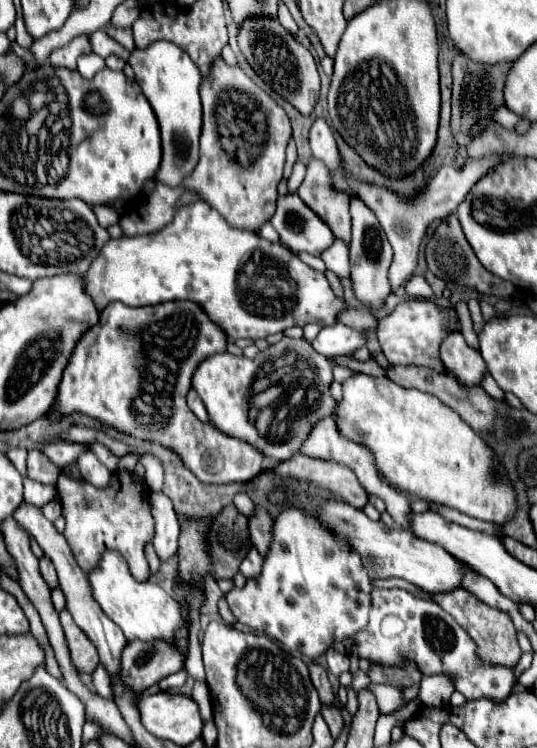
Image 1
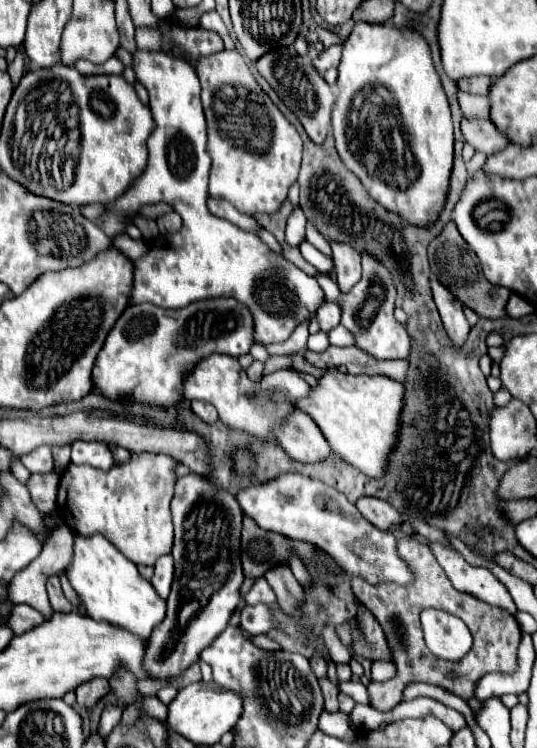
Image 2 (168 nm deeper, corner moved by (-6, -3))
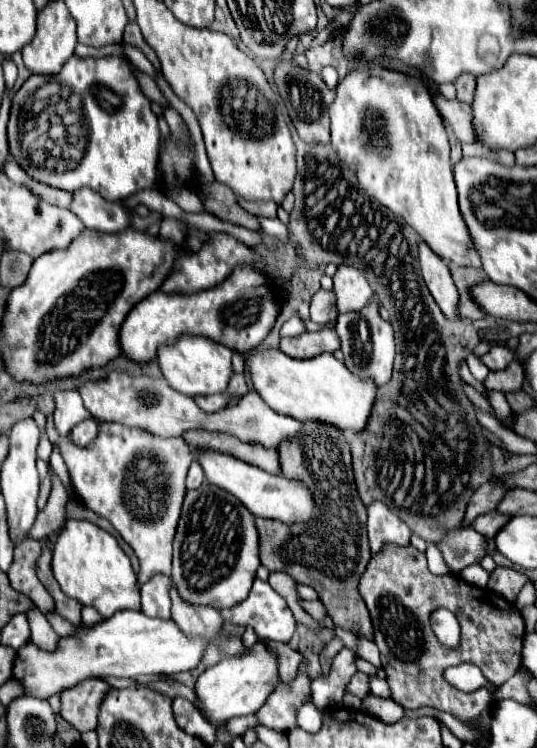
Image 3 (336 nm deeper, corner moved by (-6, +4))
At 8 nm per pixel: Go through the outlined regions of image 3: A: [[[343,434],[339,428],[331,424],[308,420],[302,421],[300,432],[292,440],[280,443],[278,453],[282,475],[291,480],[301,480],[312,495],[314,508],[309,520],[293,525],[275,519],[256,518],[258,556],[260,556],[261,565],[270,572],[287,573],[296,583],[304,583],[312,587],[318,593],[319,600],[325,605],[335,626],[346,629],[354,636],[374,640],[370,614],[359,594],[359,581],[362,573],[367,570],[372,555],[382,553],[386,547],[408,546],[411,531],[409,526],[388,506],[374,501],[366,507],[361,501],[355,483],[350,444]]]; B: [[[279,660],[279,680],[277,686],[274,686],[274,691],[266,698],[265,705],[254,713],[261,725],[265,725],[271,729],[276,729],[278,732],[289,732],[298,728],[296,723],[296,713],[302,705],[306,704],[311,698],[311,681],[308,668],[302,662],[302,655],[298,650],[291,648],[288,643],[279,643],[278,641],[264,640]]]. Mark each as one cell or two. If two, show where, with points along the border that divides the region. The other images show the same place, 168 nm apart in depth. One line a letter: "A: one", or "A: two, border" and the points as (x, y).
A: two, border (367, 507), (367, 539), (372, 554)
B: two, border (302, 662), (296, 675), (289, 683), (279, 680)

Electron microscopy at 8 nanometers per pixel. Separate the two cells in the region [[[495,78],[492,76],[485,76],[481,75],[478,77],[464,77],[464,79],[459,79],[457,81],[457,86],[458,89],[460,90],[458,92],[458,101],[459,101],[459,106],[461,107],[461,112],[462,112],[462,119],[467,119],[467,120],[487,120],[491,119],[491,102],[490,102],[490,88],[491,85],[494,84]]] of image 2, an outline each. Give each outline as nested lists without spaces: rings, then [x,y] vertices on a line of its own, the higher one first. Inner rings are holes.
[[[481,75],[478,77],[464,77],[457,81],[457,86],[460,91],[468,92],[473,95],[490,95],[491,85],[494,84],[495,78],[492,76]]]
[[[459,91],[458,101],[461,107],[462,119],[491,119],[491,102],[489,96],[473,95],[468,92]]]

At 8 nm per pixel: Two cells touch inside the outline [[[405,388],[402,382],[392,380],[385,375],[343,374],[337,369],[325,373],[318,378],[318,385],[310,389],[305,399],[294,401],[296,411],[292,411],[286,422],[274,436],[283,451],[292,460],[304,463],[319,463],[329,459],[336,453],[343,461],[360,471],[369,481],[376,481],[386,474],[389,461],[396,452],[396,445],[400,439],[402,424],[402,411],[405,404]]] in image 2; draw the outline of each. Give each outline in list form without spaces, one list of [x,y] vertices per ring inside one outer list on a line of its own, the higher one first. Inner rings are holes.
[[[337,369],[325,373],[318,378],[318,385],[310,389],[305,399],[294,401],[296,409],[313,417],[314,423],[321,428],[322,435],[329,442],[333,452],[347,461],[350,466],[360,471],[369,481],[376,481],[386,474],[389,461],[396,452],[396,445],[400,439],[402,424],[402,411],[405,404],[405,388],[402,382],[392,380],[385,375],[343,374]]]
[[[292,411],[286,422],[274,436],[283,451],[292,460],[304,463],[319,463],[333,454],[321,428],[313,417],[303,411]]]

